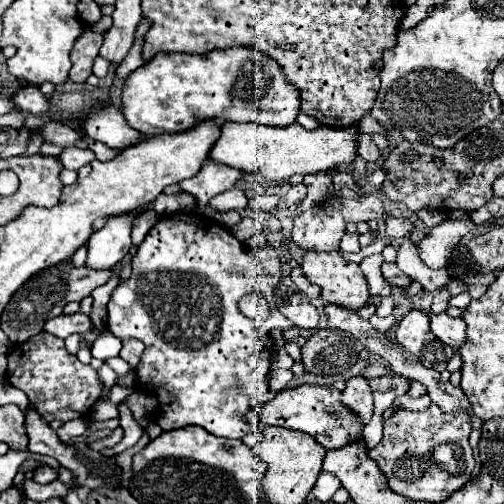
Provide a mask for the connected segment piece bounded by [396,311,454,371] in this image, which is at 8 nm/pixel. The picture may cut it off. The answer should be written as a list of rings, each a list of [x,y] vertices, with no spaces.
[[[422,311],[406,313],[398,325],[396,339],[404,349],[414,353],[424,367],[436,371],[444,371],[446,363],[454,355],[454,349],[450,345],[438,341],[438,337],[430,333],[430,317]]]

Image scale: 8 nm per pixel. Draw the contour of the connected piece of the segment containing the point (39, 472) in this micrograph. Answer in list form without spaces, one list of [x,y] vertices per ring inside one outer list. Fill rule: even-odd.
[[[38,465],[34,469],[34,481],[36,483],[52,483],[58,479],[58,471],[47,465]]]

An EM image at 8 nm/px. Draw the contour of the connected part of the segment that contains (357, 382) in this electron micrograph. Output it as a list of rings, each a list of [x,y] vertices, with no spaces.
[[[356,375],[346,381],[346,389],[342,391],[342,403],[356,411],[362,419],[362,423],[368,423],[372,417],[372,391],[368,381],[362,375]]]

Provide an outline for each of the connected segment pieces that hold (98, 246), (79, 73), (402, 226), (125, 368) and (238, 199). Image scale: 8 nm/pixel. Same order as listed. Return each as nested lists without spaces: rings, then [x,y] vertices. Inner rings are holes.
[[[136,209],[108,217],[106,225],[100,231],[92,233],[88,239],[86,265],[90,265],[92,269],[110,269],[120,263],[132,247],[132,225],[142,213],[144,209]]]
[[[84,25],[84,31],[78,37],[78,41],[74,43],[74,49],[70,53],[70,59],[74,63],[72,71],[70,71],[72,81],[86,83],[86,79],[92,75],[92,65],[94,65],[94,59],[96,59],[100,47],[102,47],[102,35],[92,33],[90,25]]]
[[[388,217],[386,219],[386,237],[392,241],[392,239],[402,239],[406,237],[410,231],[414,229],[412,221],[406,217],[406,219],[396,219],[396,217]]]
[[[116,357],[116,359],[106,359],[106,363],[116,371],[116,381],[118,381],[120,377],[124,377],[126,373],[130,373],[130,365],[128,365],[124,359],[120,359],[120,357]]]
[[[233,187],[213,197],[209,205],[220,211],[237,210],[248,206],[248,199],[241,190]]]

